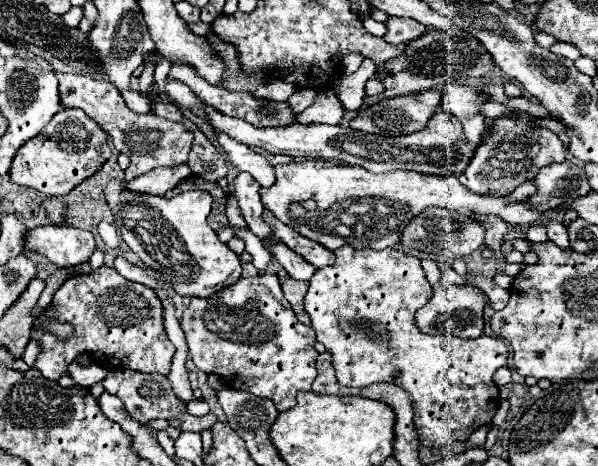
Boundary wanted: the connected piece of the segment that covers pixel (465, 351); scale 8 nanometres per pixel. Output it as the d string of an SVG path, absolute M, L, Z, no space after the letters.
M343 246L335 252L335 264L329 266L329 268L321 268L317 270L311 280L309 280L309 290L305 294L305 312L309 314L311 318L311 328L315 330L317 334L317 342L321 342L327 352L331 354L331 362L333 362L333 368L335 368L335 374L337 374L337 380L343 384L343 386L353 386L353 388L365 388L369 384L375 384L375 382L391 382L391 384L397 384L401 388L405 388L405 392L409 392L409 398L411 398L411 404L413 404L413 426L419 434L419 440L423 446L445 446L453 440L467 440L467 436L471 432L475 432L479 426L485 426L485 424L491 424L495 412L497 412L497 406L499 406L499 388L493 384L491 376L495 374L497 368L505 366L507 364L507 358L509 358L509 348L507 344L497 338L497 336L487 336L487 334L481 334L479 338L473 338L473 340L461 340L457 336L427 336L427 334L421 334L419 328L415 326L415 312L427 304L427 300L433 296L433 288L431 284L427 282L425 278L425 272L421 268L421 262L419 258L413 258L409 254L403 254L399 250L393 250L393 248L385 248L385 250L353 250L349 246Z

